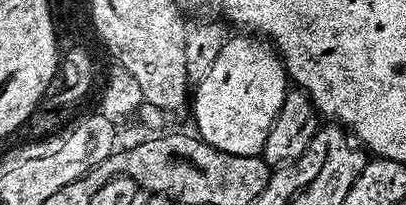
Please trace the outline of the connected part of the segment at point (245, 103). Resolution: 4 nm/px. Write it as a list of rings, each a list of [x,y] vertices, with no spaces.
[[[255,35],[239,36],[243,37],[228,36],[224,40],[217,59],[213,59],[213,67],[209,67],[209,75],[205,75],[205,79],[194,86],[194,132],[205,143],[217,147],[217,151],[229,151],[229,155],[257,157],[263,152],[269,127],[273,127],[273,119],[277,119],[277,111],[281,111],[281,103],[289,91],[289,78],[283,68],[283,60],[266,40]]]

